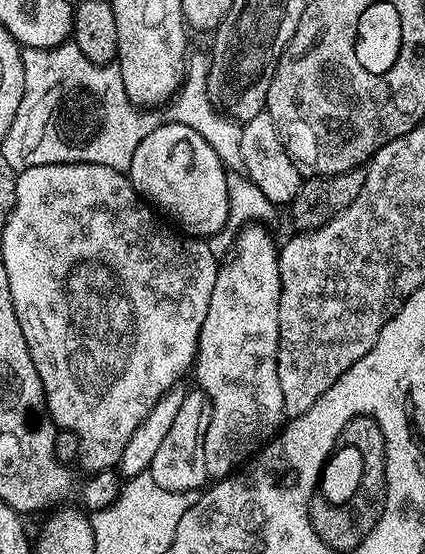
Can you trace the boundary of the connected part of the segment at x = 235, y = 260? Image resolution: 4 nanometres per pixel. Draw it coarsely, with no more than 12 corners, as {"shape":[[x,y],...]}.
{"shape":[[236,235],[196,345],[209,479],[285,425],[280,252]]}

